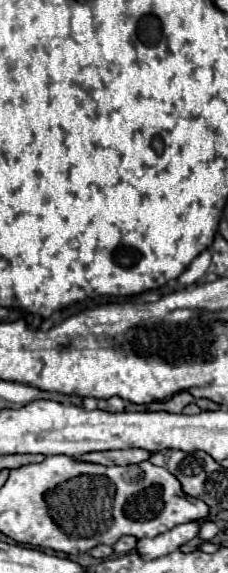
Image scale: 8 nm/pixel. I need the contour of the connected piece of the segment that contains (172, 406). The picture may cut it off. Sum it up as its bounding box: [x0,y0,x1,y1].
[125,391,195,413]

